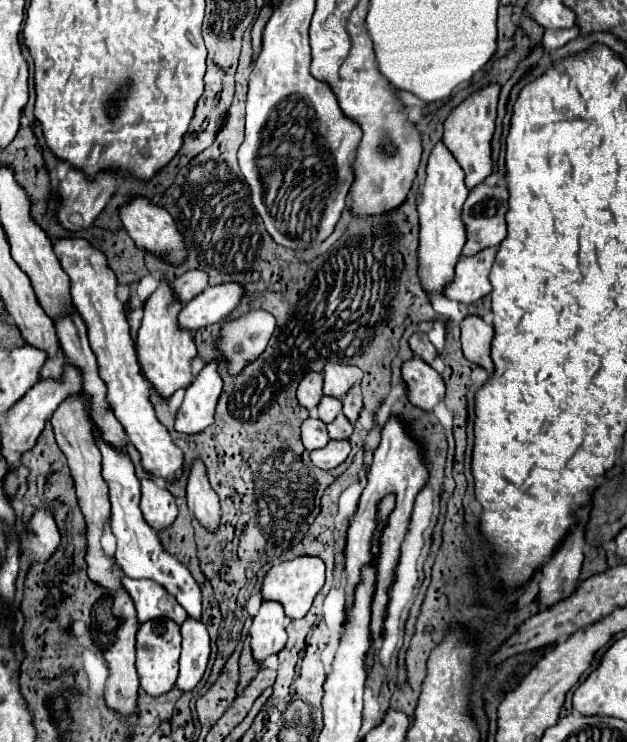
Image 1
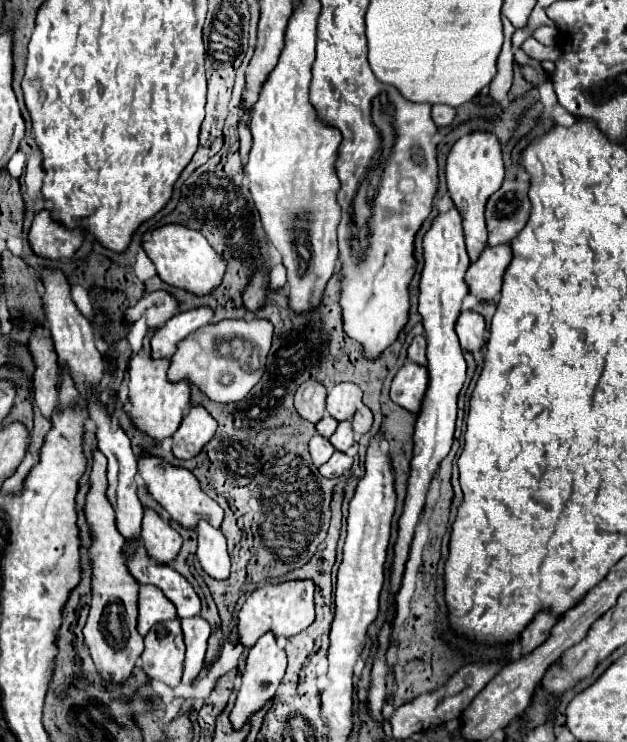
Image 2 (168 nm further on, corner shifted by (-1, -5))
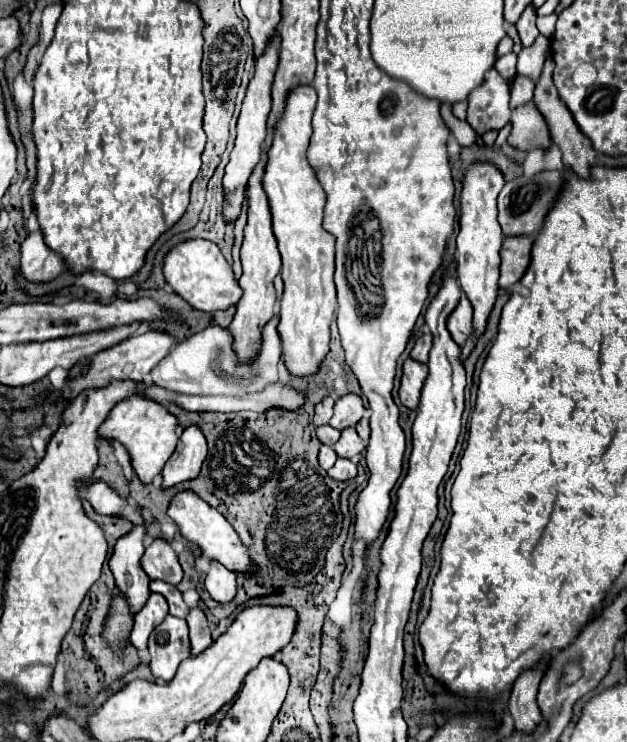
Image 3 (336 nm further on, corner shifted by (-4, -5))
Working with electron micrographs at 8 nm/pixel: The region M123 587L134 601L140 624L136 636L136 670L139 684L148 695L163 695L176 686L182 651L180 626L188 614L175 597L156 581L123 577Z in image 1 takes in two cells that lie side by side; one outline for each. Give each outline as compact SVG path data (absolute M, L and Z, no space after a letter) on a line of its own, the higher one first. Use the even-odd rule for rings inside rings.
M123 577L123 587L134 601L139 624L158 617L169 617L181 626L187 619L185 608L156 581Z
M158 617L140 624L136 636L136 670L140 686L152 696L160 696L176 686L182 637L180 625L169 617Z

